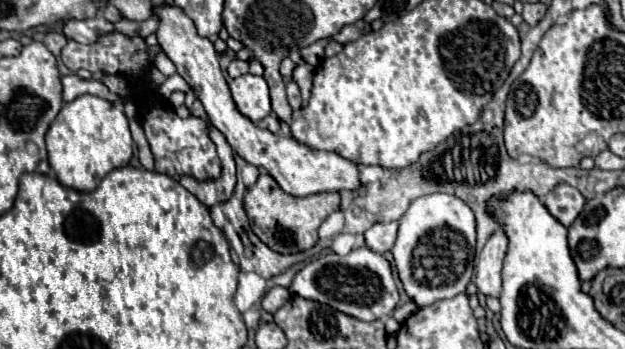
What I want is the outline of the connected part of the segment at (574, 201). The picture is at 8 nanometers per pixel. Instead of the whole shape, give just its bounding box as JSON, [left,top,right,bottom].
[542,185,586,227]

